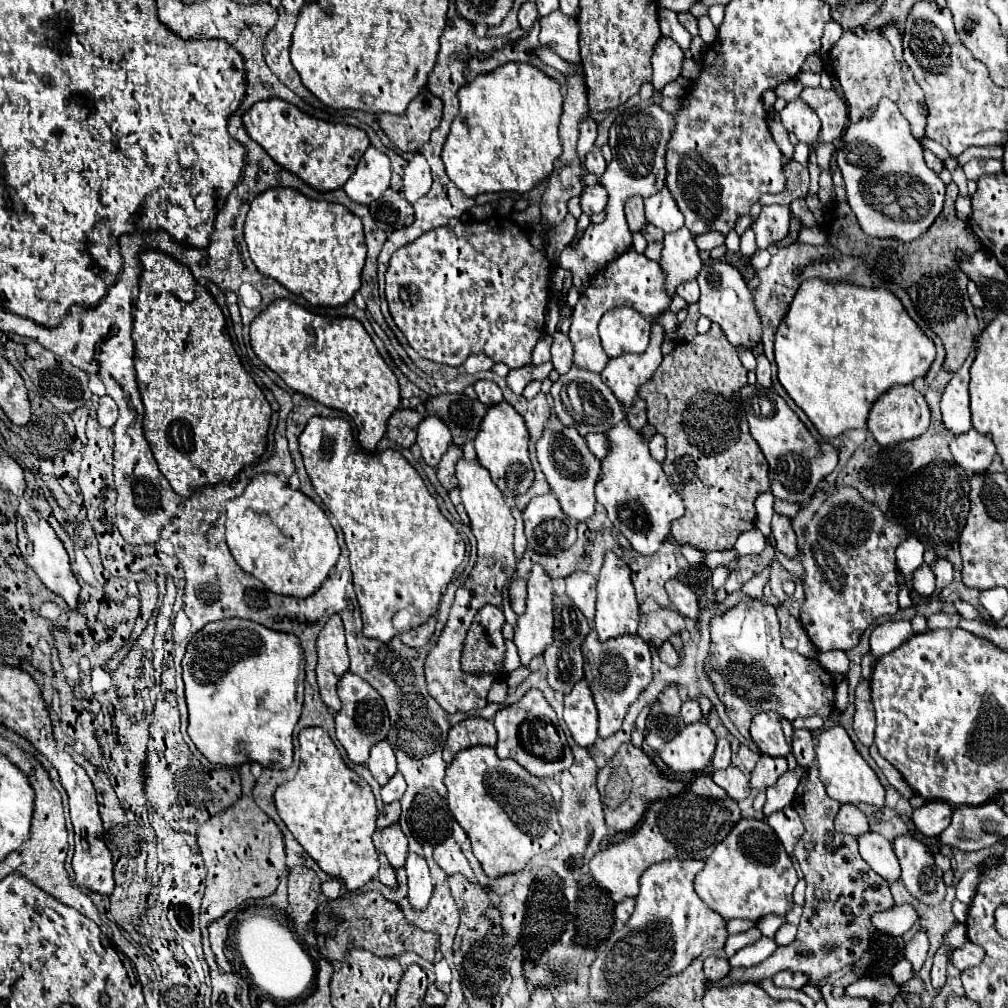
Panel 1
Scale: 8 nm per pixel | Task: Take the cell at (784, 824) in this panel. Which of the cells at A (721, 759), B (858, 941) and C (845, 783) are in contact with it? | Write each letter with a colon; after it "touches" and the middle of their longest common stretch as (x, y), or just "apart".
A: apart
B: touches (801, 823)
C: apart

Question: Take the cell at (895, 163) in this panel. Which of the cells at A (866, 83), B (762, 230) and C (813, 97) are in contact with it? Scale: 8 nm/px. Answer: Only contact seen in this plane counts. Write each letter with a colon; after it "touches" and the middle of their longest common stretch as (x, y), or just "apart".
A: touches (897, 109)
B: apart
C: touches (843, 132)

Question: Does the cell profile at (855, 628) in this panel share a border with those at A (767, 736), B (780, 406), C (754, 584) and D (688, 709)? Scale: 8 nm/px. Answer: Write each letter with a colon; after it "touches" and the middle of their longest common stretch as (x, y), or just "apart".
A: apart
B: touches (811, 496)
C: apart
D: apart

